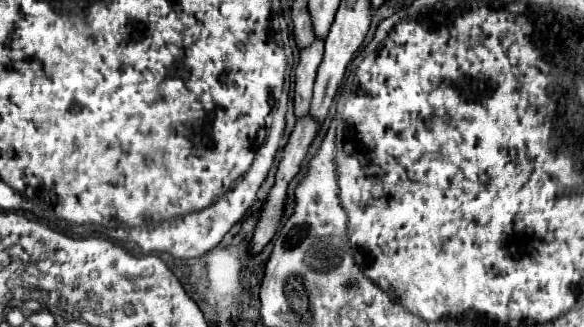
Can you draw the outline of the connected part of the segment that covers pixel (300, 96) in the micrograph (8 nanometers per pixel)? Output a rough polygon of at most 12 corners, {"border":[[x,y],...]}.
{"border":[[323,41],[301,51],[295,69],[295,117],[309,113]]}

